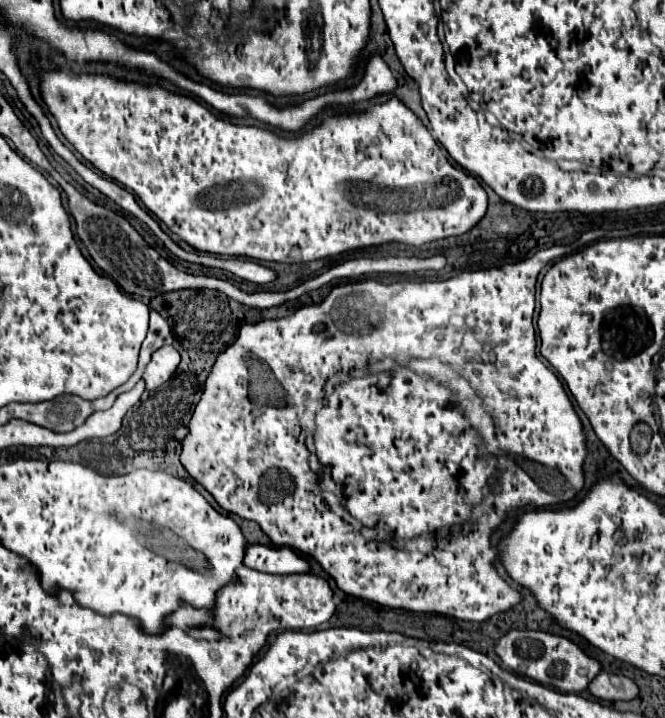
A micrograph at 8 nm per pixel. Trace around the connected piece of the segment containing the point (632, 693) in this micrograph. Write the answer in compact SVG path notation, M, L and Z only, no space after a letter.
M606 671L598 673L596 679L588 685L588 691L592 695L596 695L598 699L608 699L608 701L630 701L634 699L640 689L638 685L630 679L630 677L624 677L624 675L610 675Z

